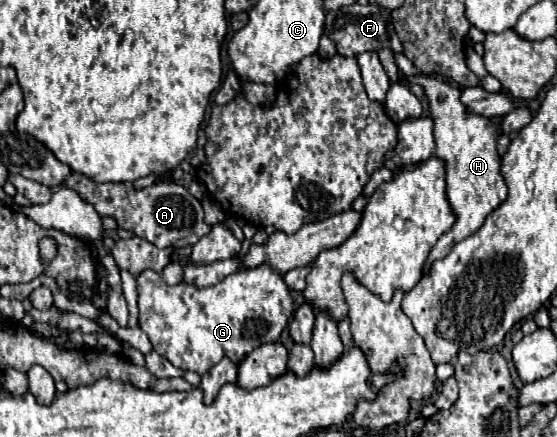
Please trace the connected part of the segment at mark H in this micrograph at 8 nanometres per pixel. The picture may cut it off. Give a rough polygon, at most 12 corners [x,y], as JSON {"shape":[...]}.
{"shape":[[428,76],[434,156],[456,216],[424,264],[444,258],[506,200],[496,126]]}

